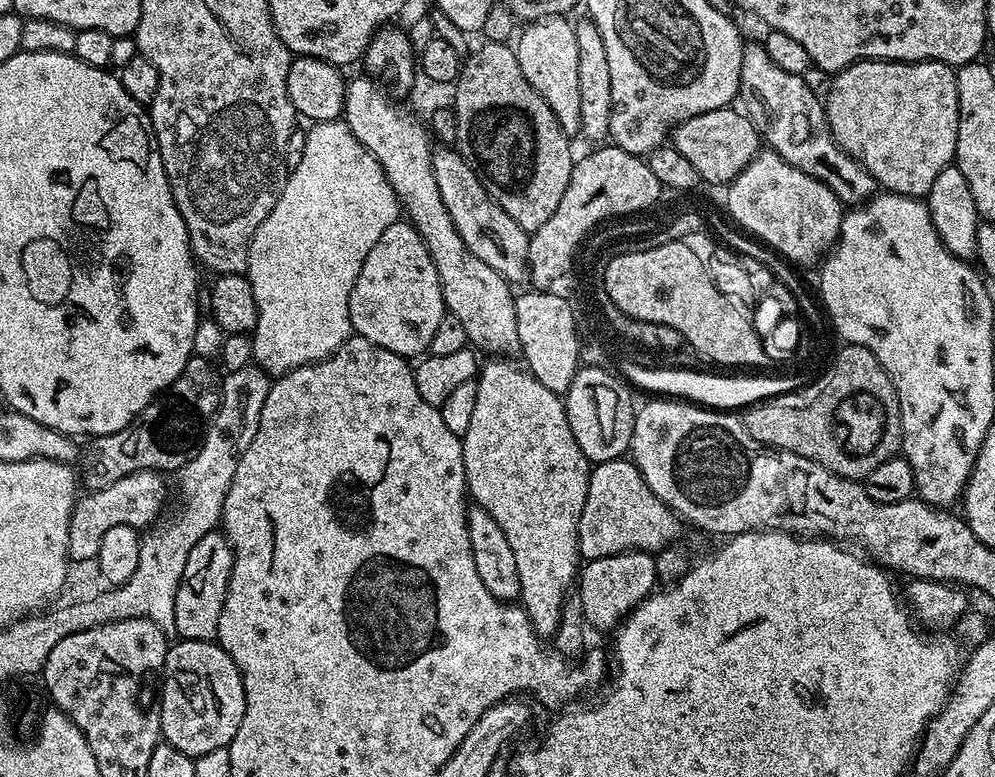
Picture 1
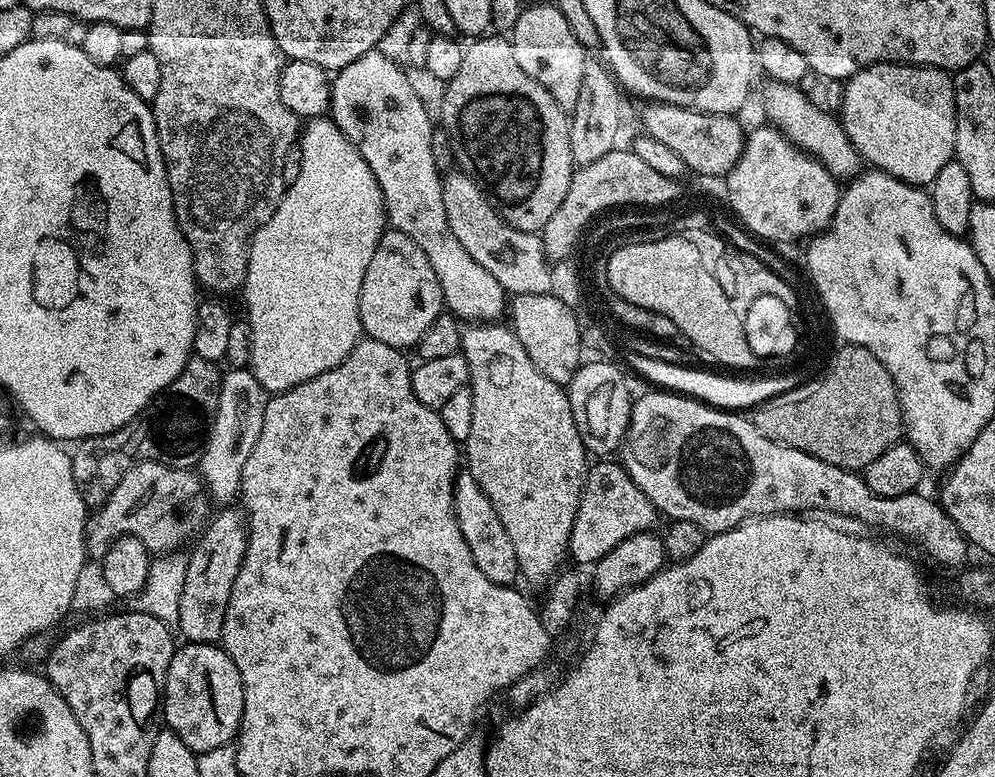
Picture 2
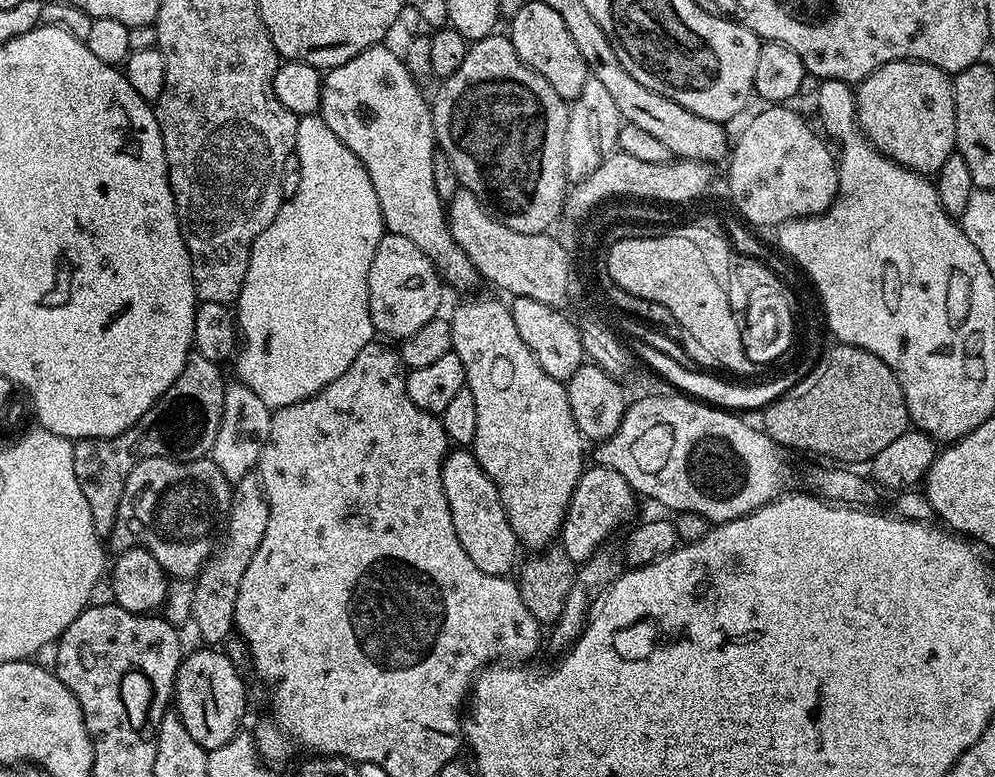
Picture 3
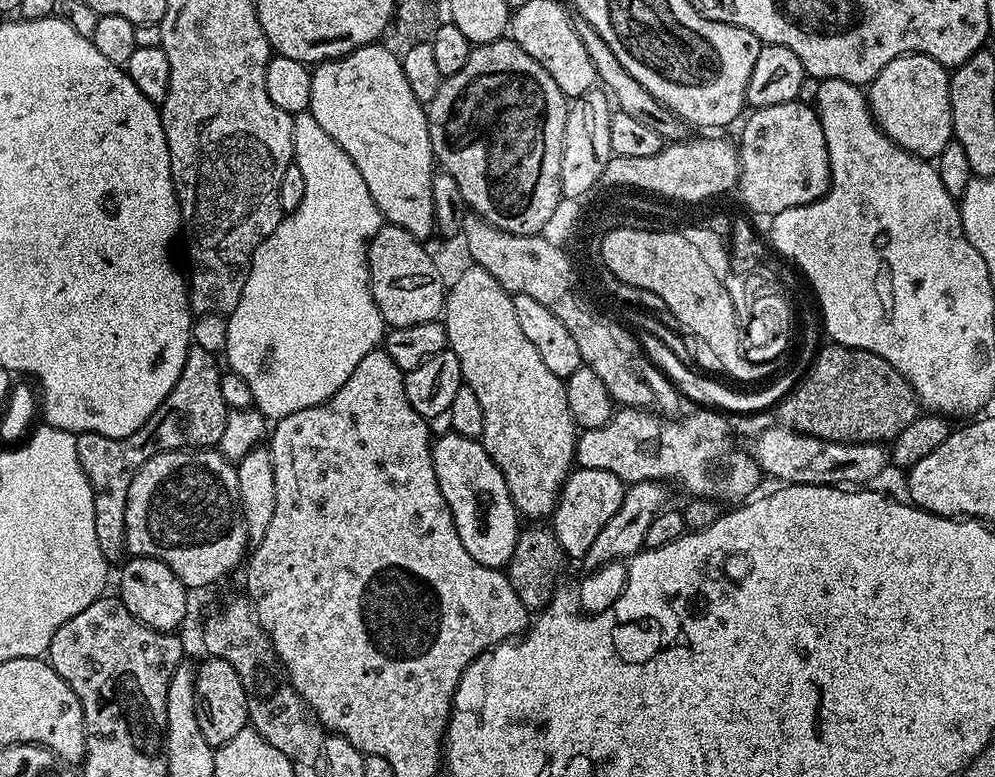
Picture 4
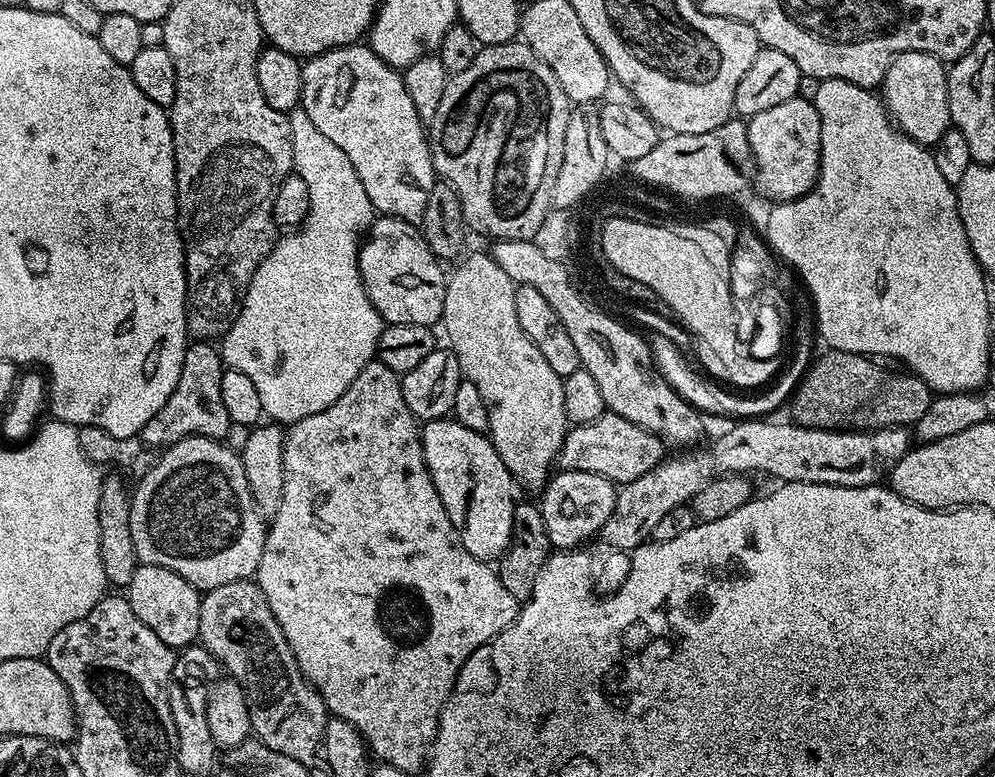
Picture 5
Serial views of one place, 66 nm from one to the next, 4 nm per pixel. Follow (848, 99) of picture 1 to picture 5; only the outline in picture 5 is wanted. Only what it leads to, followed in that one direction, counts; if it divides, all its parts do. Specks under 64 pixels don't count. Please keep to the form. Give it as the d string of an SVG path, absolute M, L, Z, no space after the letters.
M929 52L898 54L890 62L890 70L886 70L882 99L896 127L922 145L935 146L942 134L946 134L946 130L953 127L948 97L948 68L945 61Z

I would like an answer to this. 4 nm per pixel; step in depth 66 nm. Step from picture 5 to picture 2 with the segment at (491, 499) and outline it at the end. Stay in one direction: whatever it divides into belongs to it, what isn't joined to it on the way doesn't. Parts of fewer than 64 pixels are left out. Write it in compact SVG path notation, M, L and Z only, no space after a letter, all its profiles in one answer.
M467 470L461 471L454 482L454 514L458 518L458 530L462 530L462 538L466 538L470 554L474 554L474 566L478 566L478 570L482 570L490 582L515 585L520 576L520 567L518 554L514 554L514 542L510 542L506 526L502 526L502 518L498 518L494 502L490 502L482 486L478 486L478 482Z

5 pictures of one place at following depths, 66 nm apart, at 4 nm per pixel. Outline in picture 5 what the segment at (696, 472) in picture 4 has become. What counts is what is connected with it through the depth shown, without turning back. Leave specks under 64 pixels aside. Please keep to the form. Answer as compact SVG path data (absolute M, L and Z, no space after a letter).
M605 411L604 415L594 422L569 427L560 447L558 464L564 470L604 476L619 486L626 482L634 482L634 478L646 474L646 470L650 470L665 459L664 451L666 445L660 437L642 430L642 426L634 426L618 414Z

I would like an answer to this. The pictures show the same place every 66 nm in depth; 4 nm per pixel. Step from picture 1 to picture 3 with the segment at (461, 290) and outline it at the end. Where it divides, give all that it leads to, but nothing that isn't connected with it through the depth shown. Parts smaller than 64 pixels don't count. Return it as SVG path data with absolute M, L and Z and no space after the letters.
M384 47L362 50L362 54L350 58L350 62L342 62L342 66L323 73L324 89L318 114L366 166L366 174L370 174L370 182L374 182L374 194L378 194L385 229L393 236L410 238L410 242L414 242L414 246L432 260L447 287L449 284L452 288L472 288L478 281L478 273L458 242L454 242L445 201L438 198L438 190L434 186L434 154L438 145L432 125L432 109L426 96L424 100L420 93L421 85L406 70L403 59Z

